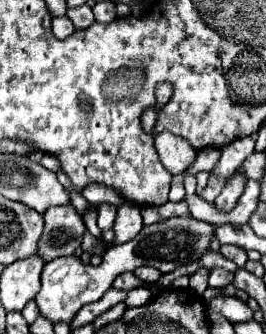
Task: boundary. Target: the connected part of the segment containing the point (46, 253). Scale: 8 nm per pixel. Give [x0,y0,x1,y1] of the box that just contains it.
[36,205,84,263]

